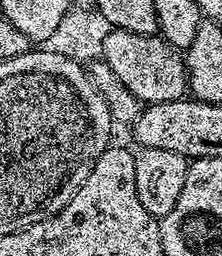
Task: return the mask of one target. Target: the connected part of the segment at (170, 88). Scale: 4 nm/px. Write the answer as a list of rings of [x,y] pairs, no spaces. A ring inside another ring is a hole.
[[[111,28],[105,37],[102,60],[121,80],[123,92],[133,93],[140,103],[179,101],[188,93],[188,71],[183,56],[159,35],[147,37]]]

